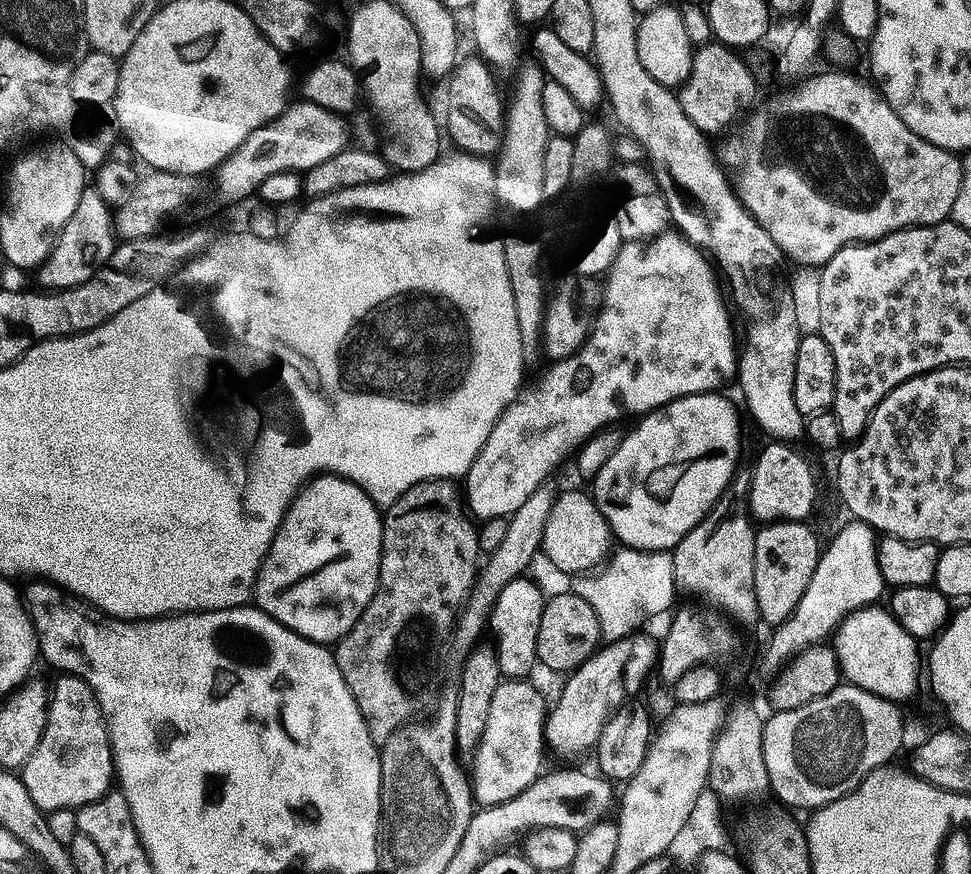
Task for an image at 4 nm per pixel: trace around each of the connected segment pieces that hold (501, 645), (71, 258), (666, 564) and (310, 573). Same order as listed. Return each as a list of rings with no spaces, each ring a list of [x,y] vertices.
[[[528,578],[512,580],[502,590],[490,617],[490,632],[496,635],[494,647],[500,660],[501,673],[509,681],[528,680],[531,672],[538,668],[538,630],[542,626],[542,614],[546,595]]]
[[[86,190],[82,194],[82,202],[78,202],[78,210],[74,210],[74,218],[60,232],[48,261],[39,269],[38,277],[47,289],[63,290],[77,288],[90,278],[100,273],[100,269],[108,267],[108,260],[116,252],[118,237],[114,223],[113,209],[95,190]]]
[[[618,552],[599,570],[581,575],[574,585],[576,595],[586,598],[586,602],[594,606],[603,639],[608,642],[627,641],[647,615],[662,615],[675,602],[678,594],[672,552]]]
[[[317,476],[301,488],[295,500],[289,506],[288,513],[284,515],[284,520],[280,524],[280,529],[277,530],[277,536],[274,538],[273,546],[260,568],[260,575],[257,578],[254,595],[255,607],[265,612],[268,616],[274,617],[279,624],[286,626],[290,631],[298,633],[299,636],[306,638],[310,642],[325,646],[339,645],[341,641],[351,635],[357,622],[362,618],[362,614],[367,610],[370,602],[376,596],[376,591],[380,585],[380,559],[382,558],[383,541],[384,517],[381,509],[377,508],[376,503],[357,484],[343,480],[340,476]]]

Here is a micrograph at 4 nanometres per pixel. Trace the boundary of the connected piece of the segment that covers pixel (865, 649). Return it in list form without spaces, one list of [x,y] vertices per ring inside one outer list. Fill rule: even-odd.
[[[882,607],[863,608],[846,617],[835,631],[836,652],[829,646],[815,646],[808,647],[796,656],[787,671],[779,677],[782,690],[780,706],[776,712],[798,710],[799,707],[806,707],[818,699],[826,698],[842,684],[840,668],[844,671],[845,681],[876,696],[879,692],[884,692],[881,697],[884,700],[889,696],[904,696],[908,688],[918,688],[916,675],[919,672],[921,675],[922,672],[922,652],[920,656],[916,649],[919,648],[918,641],[906,634],[906,630],[892,617],[887,607]]]

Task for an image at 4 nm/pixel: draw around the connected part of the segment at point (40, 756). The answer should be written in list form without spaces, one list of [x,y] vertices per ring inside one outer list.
[[[71,674],[58,679],[51,691],[45,734],[22,769],[24,786],[31,800],[46,814],[92,805],[111,792],[116,778],[107,720],[93,688]]]

